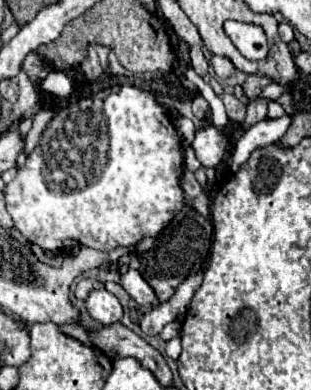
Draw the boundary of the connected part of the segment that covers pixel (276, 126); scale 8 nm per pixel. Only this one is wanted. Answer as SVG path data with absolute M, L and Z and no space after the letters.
M285 114L279 120L263 120L253 124L251 128L247 128L243 132L243 136L235 142L235 150L231 156L231 172L239 172L239 168L249 160L251 152L269 144L275 144L289 128L291 124L291 116Z

